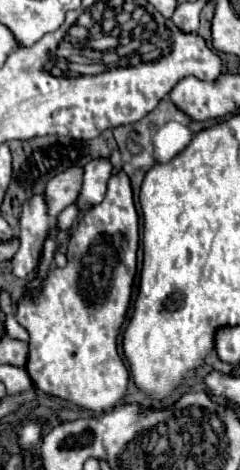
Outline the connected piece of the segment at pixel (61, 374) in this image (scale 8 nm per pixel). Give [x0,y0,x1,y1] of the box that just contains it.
[16,171,138,413]

